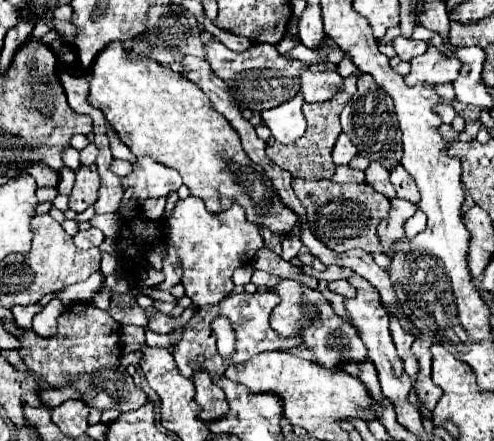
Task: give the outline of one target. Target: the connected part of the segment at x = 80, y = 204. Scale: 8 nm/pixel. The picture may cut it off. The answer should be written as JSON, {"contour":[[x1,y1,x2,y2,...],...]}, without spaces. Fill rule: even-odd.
{"contour":[[79,166,75,170,75,186,69,194,69,208,75,212,83,212,89,204,97,200,97,190,99,190,99,174,97,166]]}

